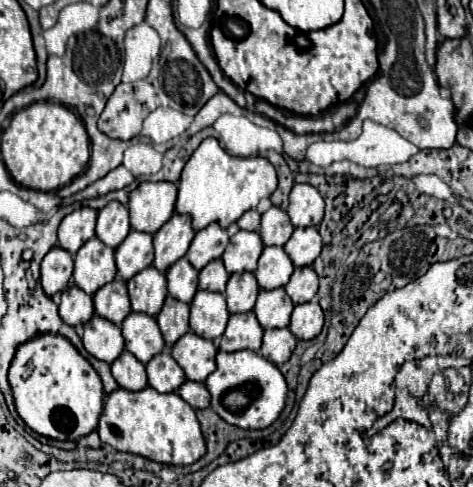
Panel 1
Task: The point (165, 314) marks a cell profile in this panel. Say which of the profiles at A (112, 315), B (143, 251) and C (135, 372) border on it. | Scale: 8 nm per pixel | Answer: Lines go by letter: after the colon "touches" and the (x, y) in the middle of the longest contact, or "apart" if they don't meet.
A: apart
B: apart
C: apart

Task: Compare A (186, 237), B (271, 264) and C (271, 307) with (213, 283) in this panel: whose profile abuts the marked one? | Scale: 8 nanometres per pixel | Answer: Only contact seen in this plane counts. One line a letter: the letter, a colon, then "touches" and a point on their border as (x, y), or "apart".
A: apart
B: apart
C: apart

